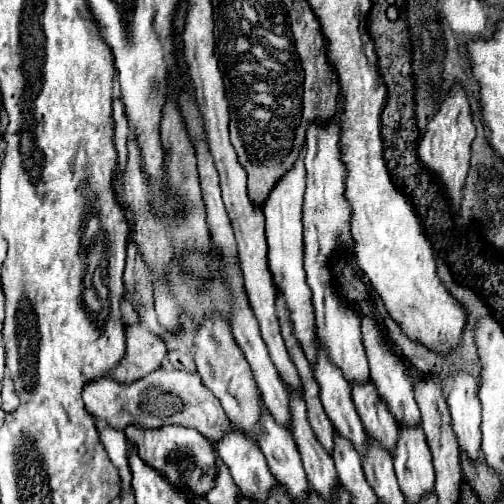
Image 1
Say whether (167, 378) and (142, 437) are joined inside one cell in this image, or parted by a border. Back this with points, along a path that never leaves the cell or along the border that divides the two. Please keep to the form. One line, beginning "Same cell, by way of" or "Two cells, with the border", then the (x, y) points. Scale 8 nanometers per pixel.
Two cells, with the border (124, 431), (131, 424), (143, 428), (179, 425), (195, 428), (196, 431), (201, 432), (204, 437), (207, 437), (214, 443)

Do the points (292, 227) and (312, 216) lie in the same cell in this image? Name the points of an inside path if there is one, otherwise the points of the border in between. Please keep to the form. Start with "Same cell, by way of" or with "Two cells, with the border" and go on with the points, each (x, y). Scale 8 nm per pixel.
Two cells, with the border (305, 147), (306, 195), (302, 211), (302, 221), (305, 237), (306, 279), (308, 287), (312, 292), (313, 304)

